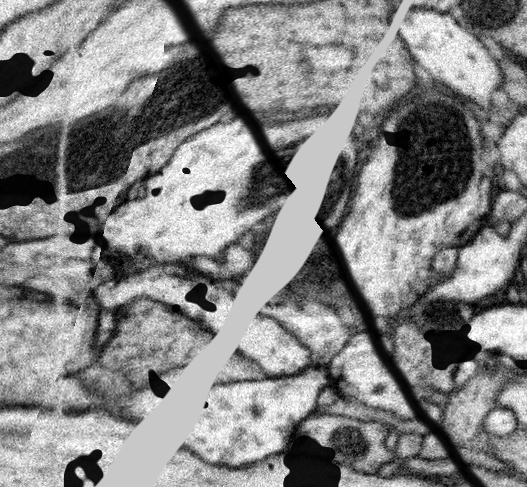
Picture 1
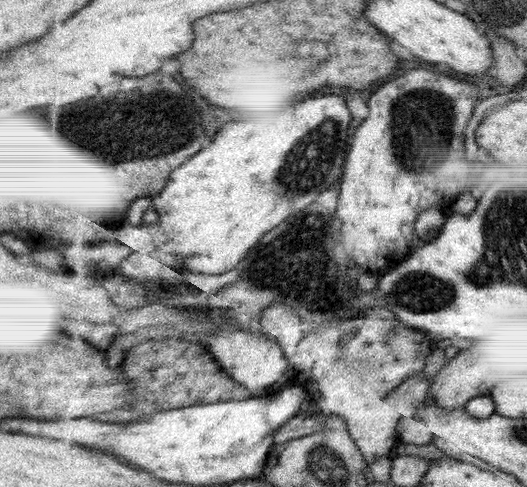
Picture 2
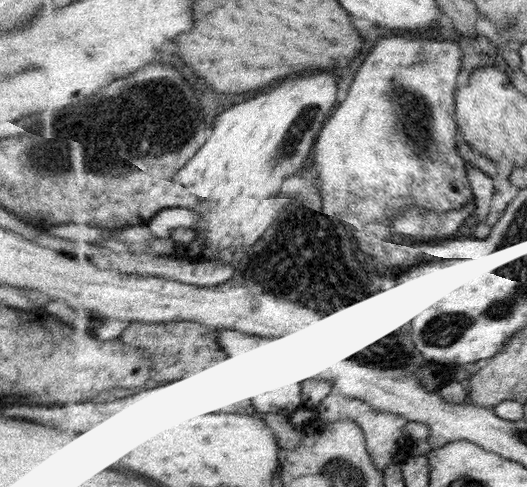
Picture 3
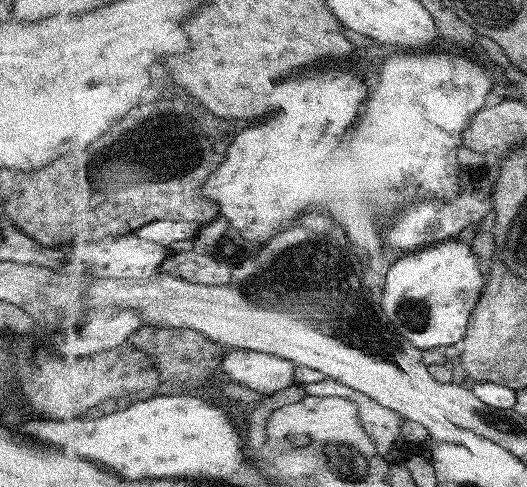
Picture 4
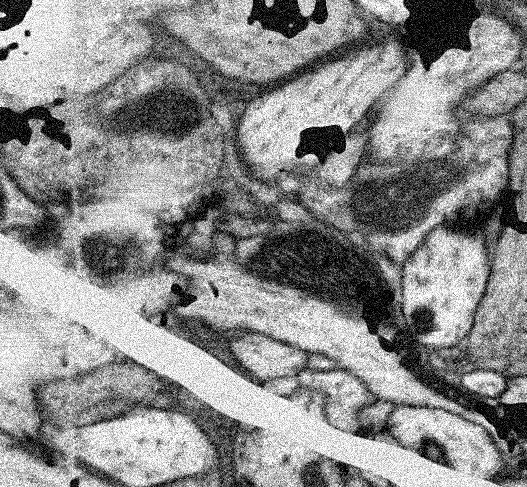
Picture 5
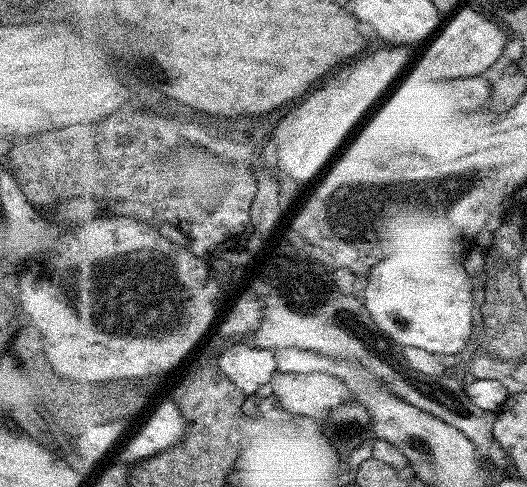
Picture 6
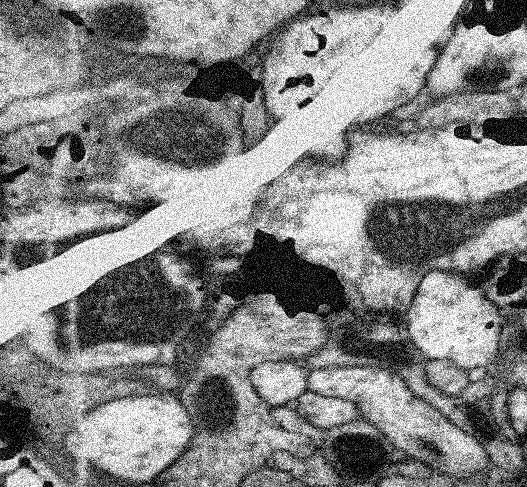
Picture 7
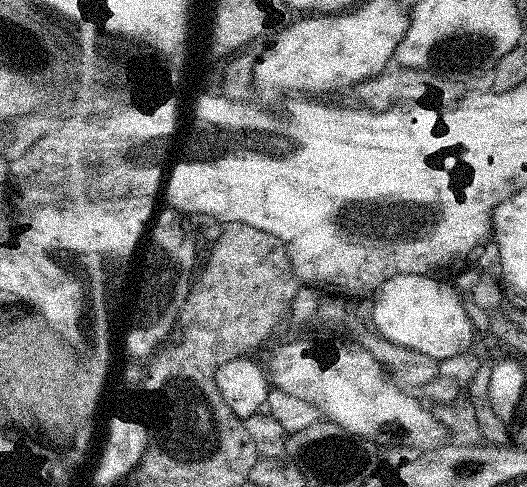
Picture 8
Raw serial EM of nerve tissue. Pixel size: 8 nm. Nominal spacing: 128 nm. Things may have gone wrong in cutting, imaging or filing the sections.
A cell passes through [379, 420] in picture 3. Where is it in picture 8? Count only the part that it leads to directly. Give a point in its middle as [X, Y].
[295, 415]

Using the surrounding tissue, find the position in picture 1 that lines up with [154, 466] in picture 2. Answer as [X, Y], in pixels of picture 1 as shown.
[191, 451]

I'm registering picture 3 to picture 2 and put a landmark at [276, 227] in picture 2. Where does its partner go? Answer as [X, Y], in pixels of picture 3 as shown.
[277, 229]

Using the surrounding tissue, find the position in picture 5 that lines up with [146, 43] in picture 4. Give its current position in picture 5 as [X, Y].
[171, 4]

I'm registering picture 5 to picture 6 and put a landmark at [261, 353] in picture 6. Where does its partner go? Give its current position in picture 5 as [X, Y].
[298, 350]

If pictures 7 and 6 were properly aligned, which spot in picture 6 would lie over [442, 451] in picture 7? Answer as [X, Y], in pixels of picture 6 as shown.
[412, 432]

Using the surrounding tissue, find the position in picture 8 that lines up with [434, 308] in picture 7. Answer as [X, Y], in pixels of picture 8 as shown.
[403, 291]

